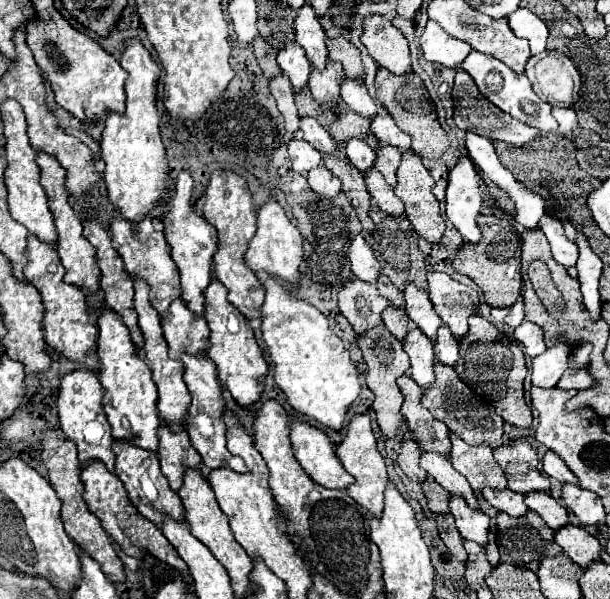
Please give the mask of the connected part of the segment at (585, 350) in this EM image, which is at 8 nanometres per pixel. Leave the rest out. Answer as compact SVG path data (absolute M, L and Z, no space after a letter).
M589 342L579 344L579 346L571 352L571 356L569 356L569 368L587 368L591 350L593 350L593 348L591 348Z

